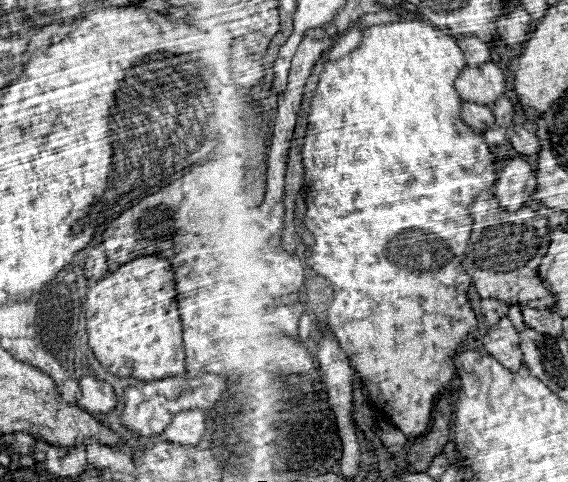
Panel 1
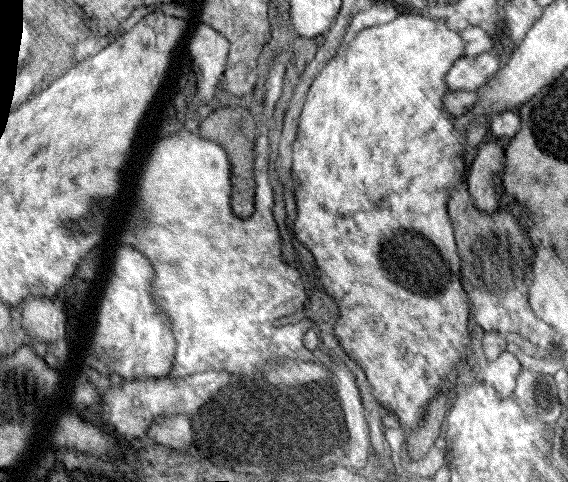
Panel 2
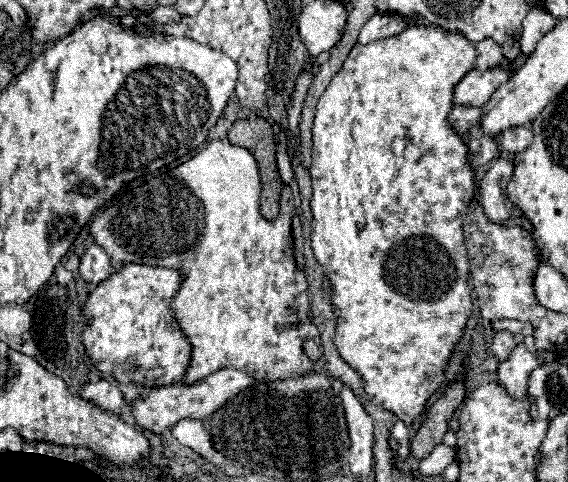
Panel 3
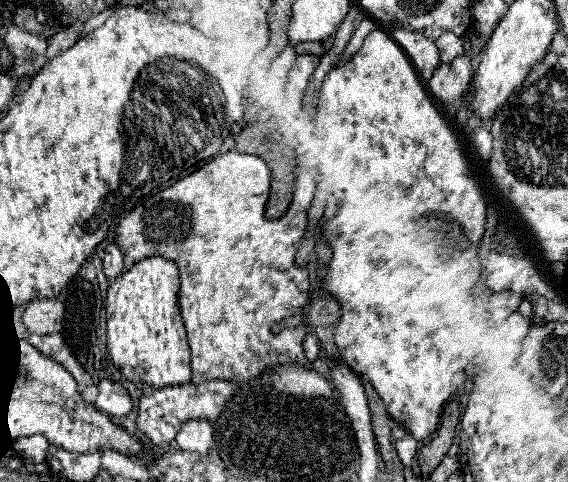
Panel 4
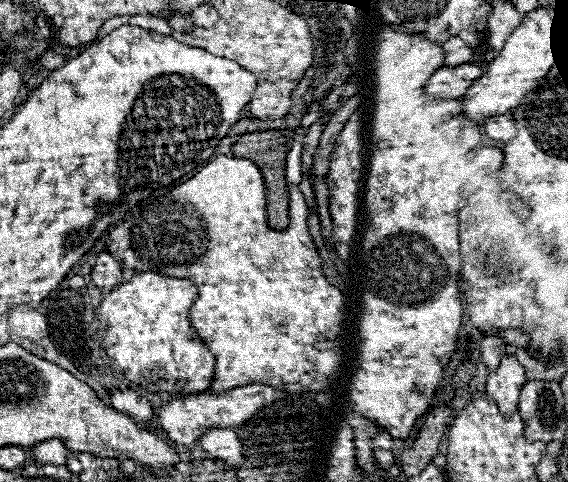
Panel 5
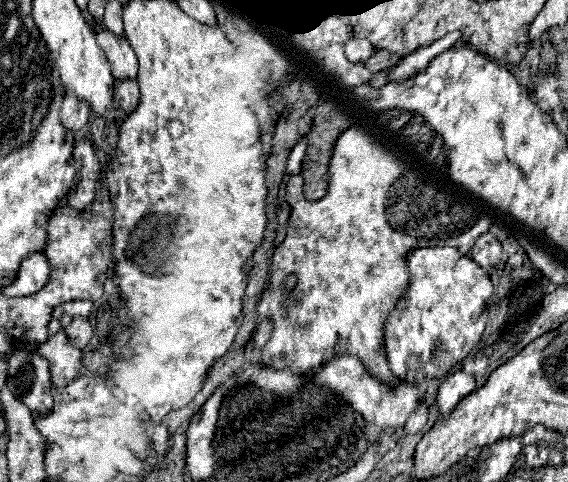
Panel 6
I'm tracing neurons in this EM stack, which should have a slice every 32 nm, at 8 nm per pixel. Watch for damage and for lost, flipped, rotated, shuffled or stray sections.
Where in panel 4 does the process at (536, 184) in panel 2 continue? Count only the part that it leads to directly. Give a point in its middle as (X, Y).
(542, 184)

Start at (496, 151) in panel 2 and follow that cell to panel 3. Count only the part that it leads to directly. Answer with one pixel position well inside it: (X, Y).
(493, 198)

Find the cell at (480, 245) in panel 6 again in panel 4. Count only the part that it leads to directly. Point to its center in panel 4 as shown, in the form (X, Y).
(112, 266)

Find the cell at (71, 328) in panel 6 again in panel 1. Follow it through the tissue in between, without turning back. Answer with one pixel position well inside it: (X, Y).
(492, 309)

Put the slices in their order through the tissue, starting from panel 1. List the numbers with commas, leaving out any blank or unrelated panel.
1, 4, 2, 5, 3, 6

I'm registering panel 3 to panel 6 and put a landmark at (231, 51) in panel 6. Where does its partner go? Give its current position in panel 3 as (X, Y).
(345, 66)

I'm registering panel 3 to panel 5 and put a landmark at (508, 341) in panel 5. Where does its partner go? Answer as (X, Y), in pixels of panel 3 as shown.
(518, 332)

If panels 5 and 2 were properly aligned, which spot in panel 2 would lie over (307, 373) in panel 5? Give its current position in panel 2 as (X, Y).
(261, 353)

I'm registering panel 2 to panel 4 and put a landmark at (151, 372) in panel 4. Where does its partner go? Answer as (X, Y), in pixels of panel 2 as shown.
(122, 360)

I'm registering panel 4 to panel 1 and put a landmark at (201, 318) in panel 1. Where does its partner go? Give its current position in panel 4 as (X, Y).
(204, 325)

